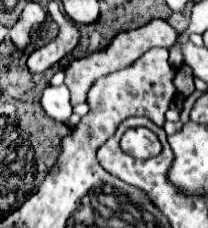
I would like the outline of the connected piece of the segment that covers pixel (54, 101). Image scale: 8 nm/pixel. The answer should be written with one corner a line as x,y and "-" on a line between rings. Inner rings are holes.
49,85
49,87
43,91
41,105
43,105
45,113
47,113
51,119
55,119
55,121
59,121
59,123
65,123
65,125
69,125
70,127
74,126
69,123
72,106
69,105
69,89
67,89
65,85
61,85
61,87

